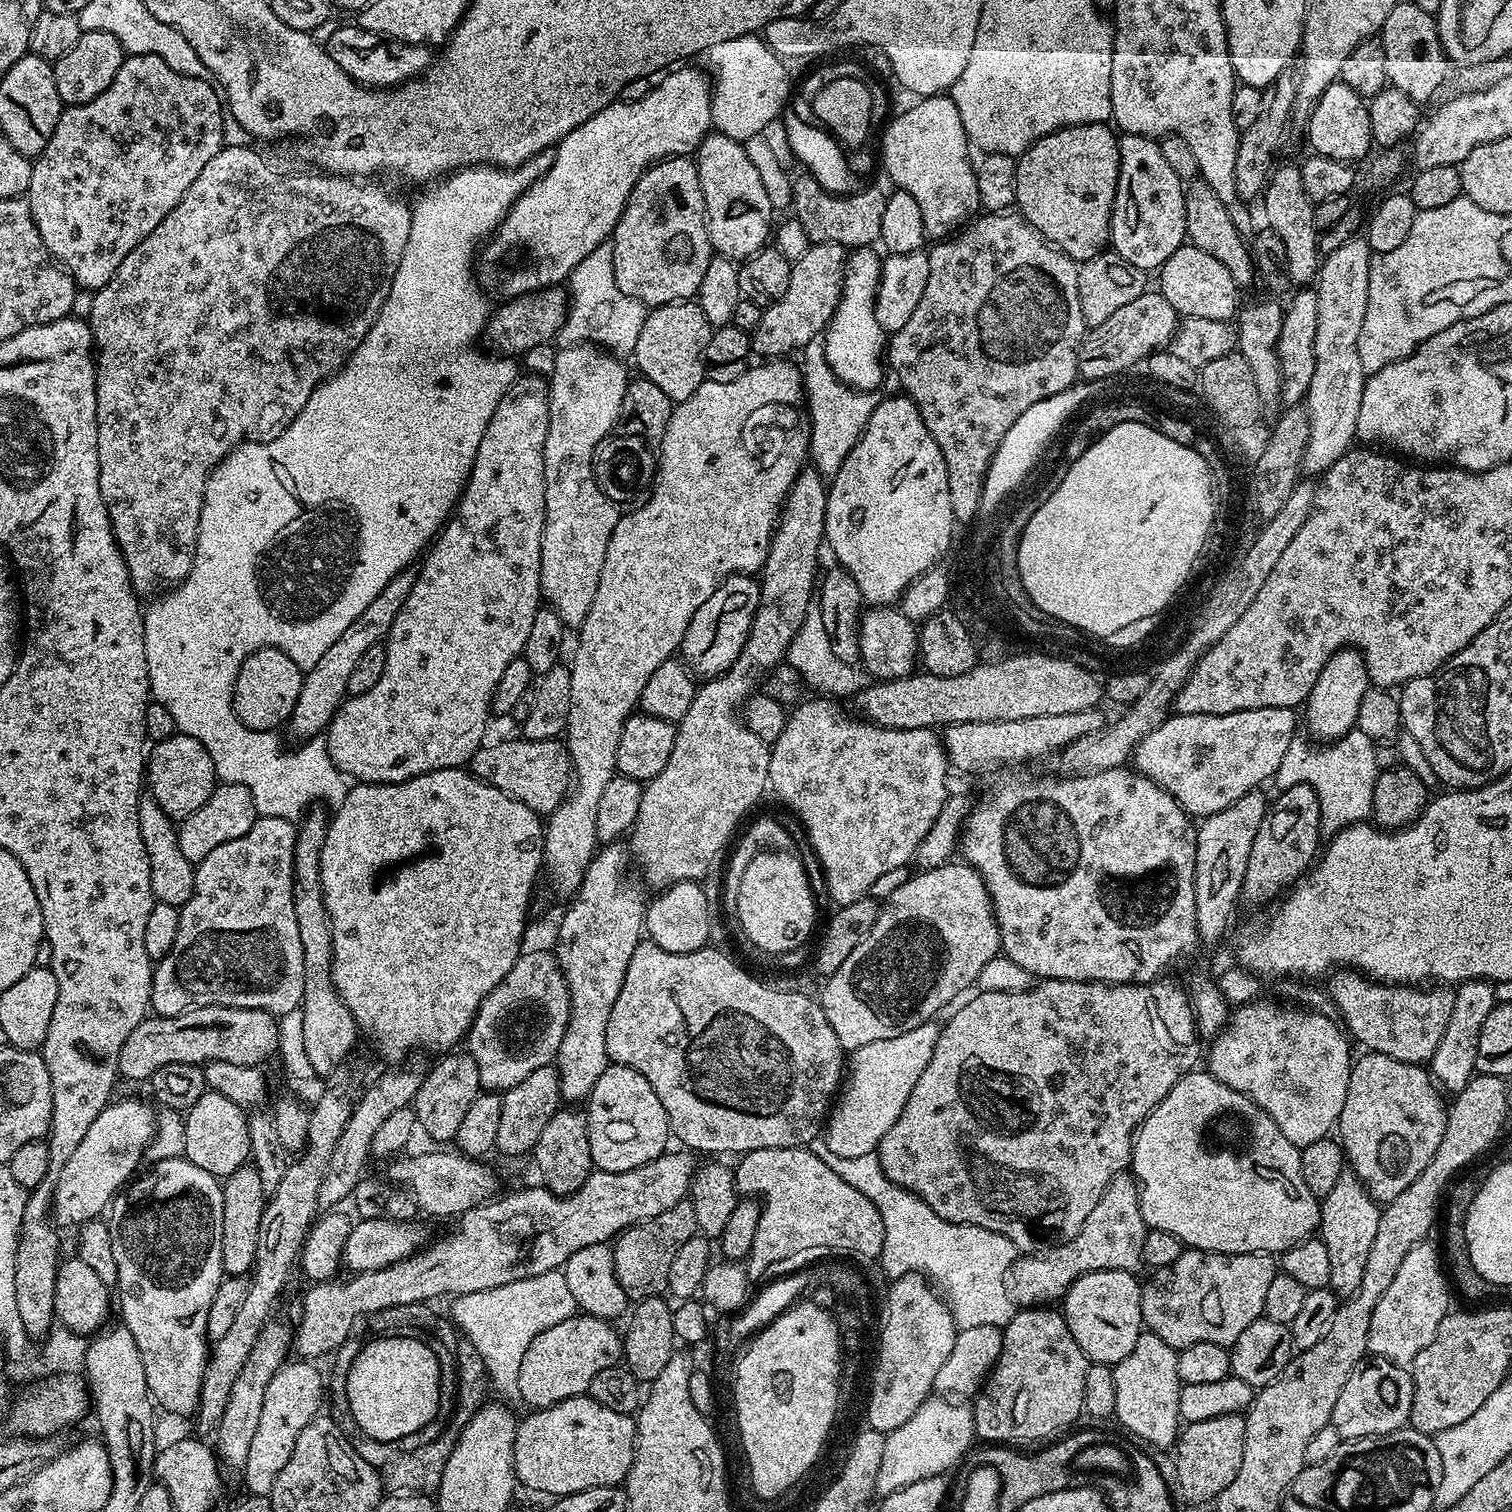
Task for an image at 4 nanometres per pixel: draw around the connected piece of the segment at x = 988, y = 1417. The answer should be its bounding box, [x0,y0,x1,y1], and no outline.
[972,1306,1090,1446]

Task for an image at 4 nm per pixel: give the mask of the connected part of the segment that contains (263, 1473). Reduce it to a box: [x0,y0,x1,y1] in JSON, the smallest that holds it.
[242,1363,326,1497]

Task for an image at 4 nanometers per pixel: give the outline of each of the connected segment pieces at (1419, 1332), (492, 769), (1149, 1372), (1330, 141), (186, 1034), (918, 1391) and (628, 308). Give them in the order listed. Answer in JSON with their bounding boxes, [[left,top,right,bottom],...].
[[1368,1242,1450,1366],[470,739,574,814],[1112,1331,1182,1450],[1308,82,1373,162],[118,1004,280,1080],[869,1272,958,1434],[558,243,649,358]]

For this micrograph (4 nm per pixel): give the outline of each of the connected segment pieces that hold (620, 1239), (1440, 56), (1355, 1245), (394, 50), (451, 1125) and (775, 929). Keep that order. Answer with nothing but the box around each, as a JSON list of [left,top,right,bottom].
[[611,1198,697,1301],[1378,2,1450,106],[1318,1170,1381,1298],[326,23,434,88],[411,1050,481,1141],[734,850,816,954]]

